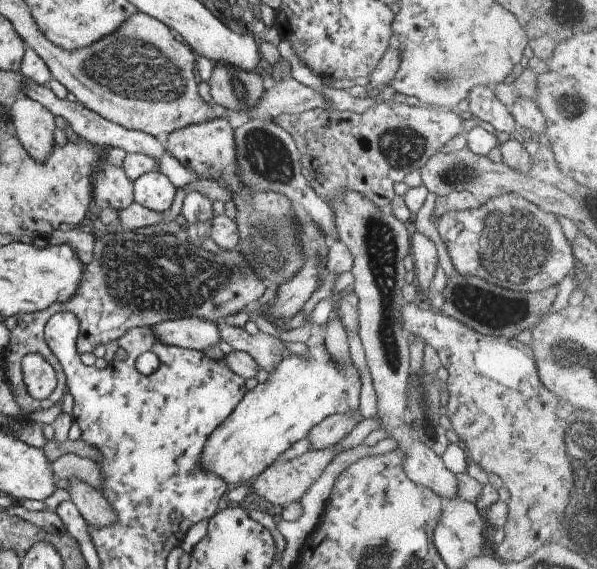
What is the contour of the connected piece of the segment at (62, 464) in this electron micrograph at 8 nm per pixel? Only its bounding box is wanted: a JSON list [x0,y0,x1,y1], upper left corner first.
[51,453,103,490]

